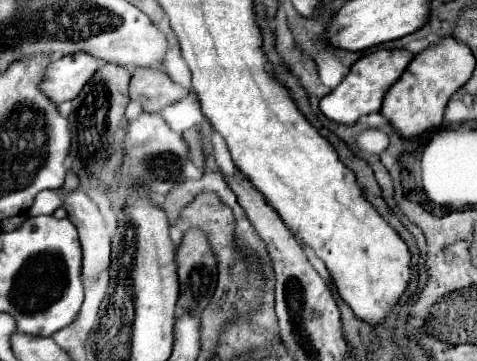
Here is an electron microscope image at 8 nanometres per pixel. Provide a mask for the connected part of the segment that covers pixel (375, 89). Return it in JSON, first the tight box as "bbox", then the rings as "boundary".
{"bbox":[320,49,414,125],"boundary":[[[378,49],[374,53],[368,53],[366,57],[360,57],[350,67],[350,73],[344,77],[344,81],[320,101],[320,111],[328,119],[334,119],[336,123],[346,123],[346,125],[356,123],[362,115],[376,113],[382,107],[384,95],[400,79],[400,75],[404,73],[412,57],[414,53],[410,53],[408,49]]]}

